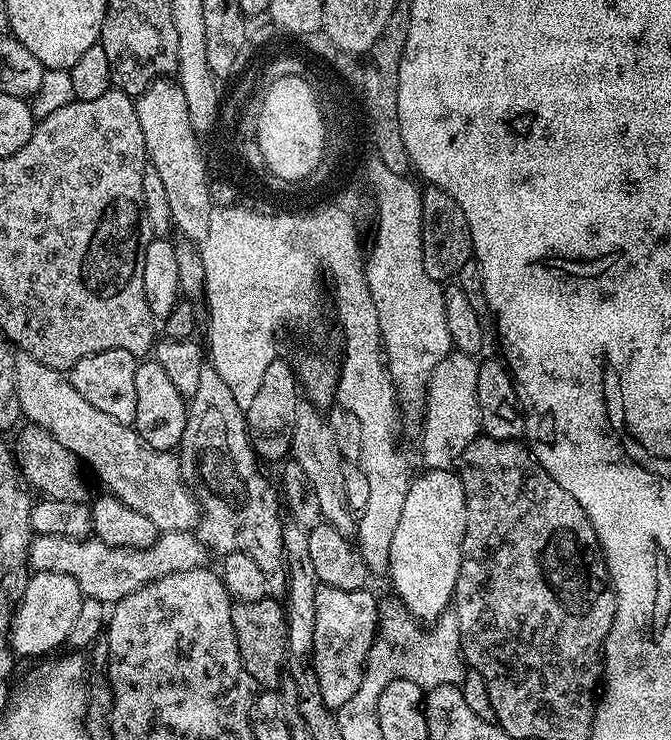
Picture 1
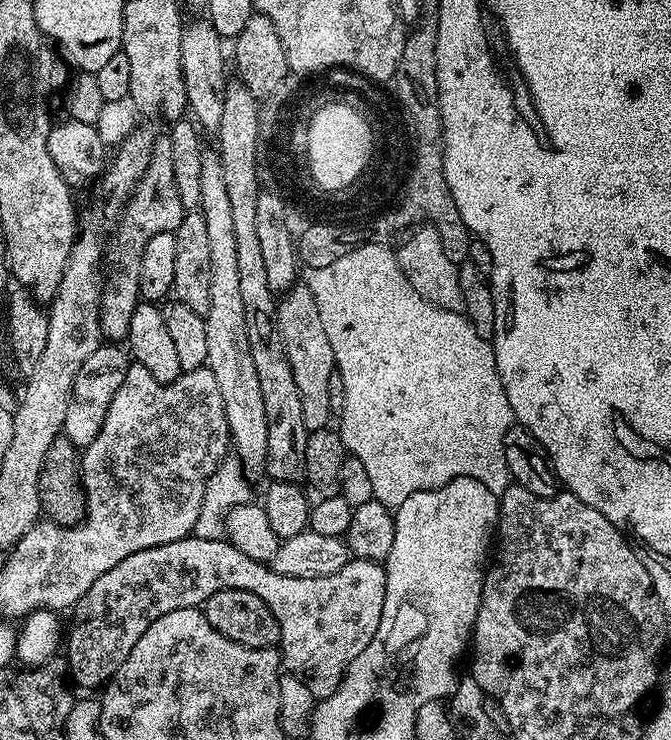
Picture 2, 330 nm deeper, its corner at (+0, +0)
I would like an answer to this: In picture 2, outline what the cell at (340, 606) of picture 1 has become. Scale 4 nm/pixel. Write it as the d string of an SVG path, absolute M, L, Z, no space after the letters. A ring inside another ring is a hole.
M194 534L182 538L178 542L166 542L162 546L138 550L138 554L130 554L130 558L122 558L122 562L118 562L118 566L114 566L114 570L106 570L106 574L102 574L102 578L98 578L98 582L94 582L94 586L90 586L90 590L86 590L86 594L82 594L82 598L71 609L72 629L69 632L67 629L66 632L66 648L68 644L66 659L69 677L75 683L77 680L84 688L97 687L96 689L99 689L107 684L108 679L118 670L118 666L122 666L122 662L126 662L130 650L134 650L134 642L138 642L138 638L142 638L142 634L146 634L148 627L158 618L162 618L162 614L170 614L170 610L200 608L204 601L210 598L210 594L218 594L218 590L250 590L254 594L258 594L258 598L262 598L262 602L266 602L266 606L270 606L270 610L280 627L278 651L282 657L283 667L291 675L297 676L302 682L306 682L306 690L310 690L310 694L319 702L340 689L340 683L350 666L350 662L354 662L354 658L358 658L358 654L362 654L362 650L366 650L366 646L370 646L370 638L374 638L374 634L378 634L378 622L382 622L382 602L386 602L386 570L381 561L352 558L349 559L346 566L342 566L342 570L338 570L326 578L290 578L286 574L278 574L267 563L249 558L247 554L242 554L242 550L238 550L238 546L234 546L226 538L207 540L206 538L198 538Z

